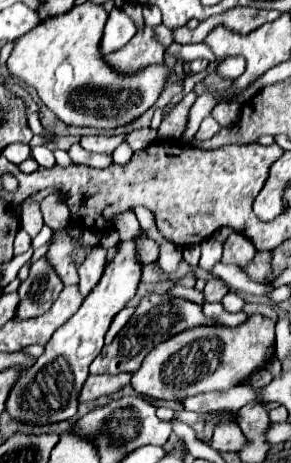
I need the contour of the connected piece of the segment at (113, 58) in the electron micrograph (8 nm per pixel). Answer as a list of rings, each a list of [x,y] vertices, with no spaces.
[[[145,26],[123,48],[107,54],[105,60],[115,70],[123,70],[123,74],[133,74],[149,64],[161,64],[163,54],[165,48],[157,42],[155,30],[151,26]]]

